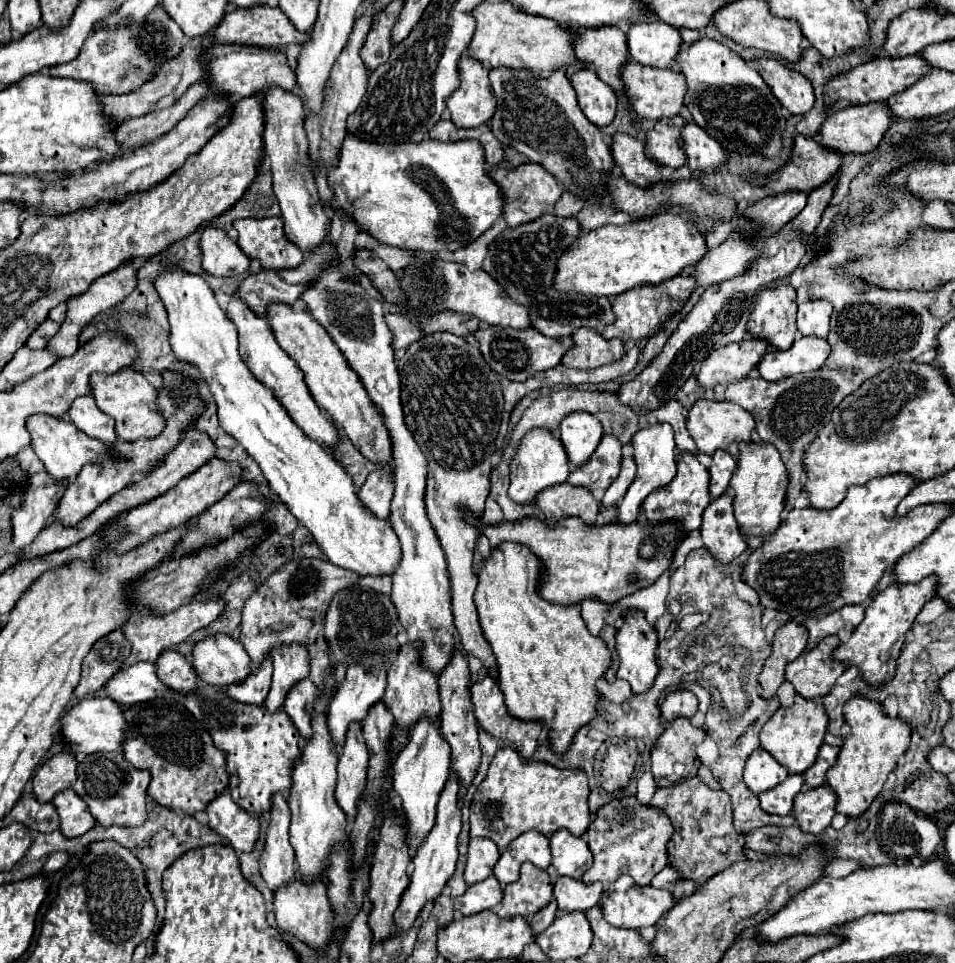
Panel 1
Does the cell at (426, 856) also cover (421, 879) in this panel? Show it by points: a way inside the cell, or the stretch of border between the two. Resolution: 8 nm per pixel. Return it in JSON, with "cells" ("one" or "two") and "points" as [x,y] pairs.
{"cells":"one","points":[[424,868]]}

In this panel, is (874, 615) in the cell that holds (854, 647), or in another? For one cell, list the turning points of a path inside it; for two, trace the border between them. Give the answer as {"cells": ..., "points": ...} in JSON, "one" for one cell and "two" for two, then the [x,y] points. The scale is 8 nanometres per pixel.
{"cells":"one","points":[[876,630]]}

